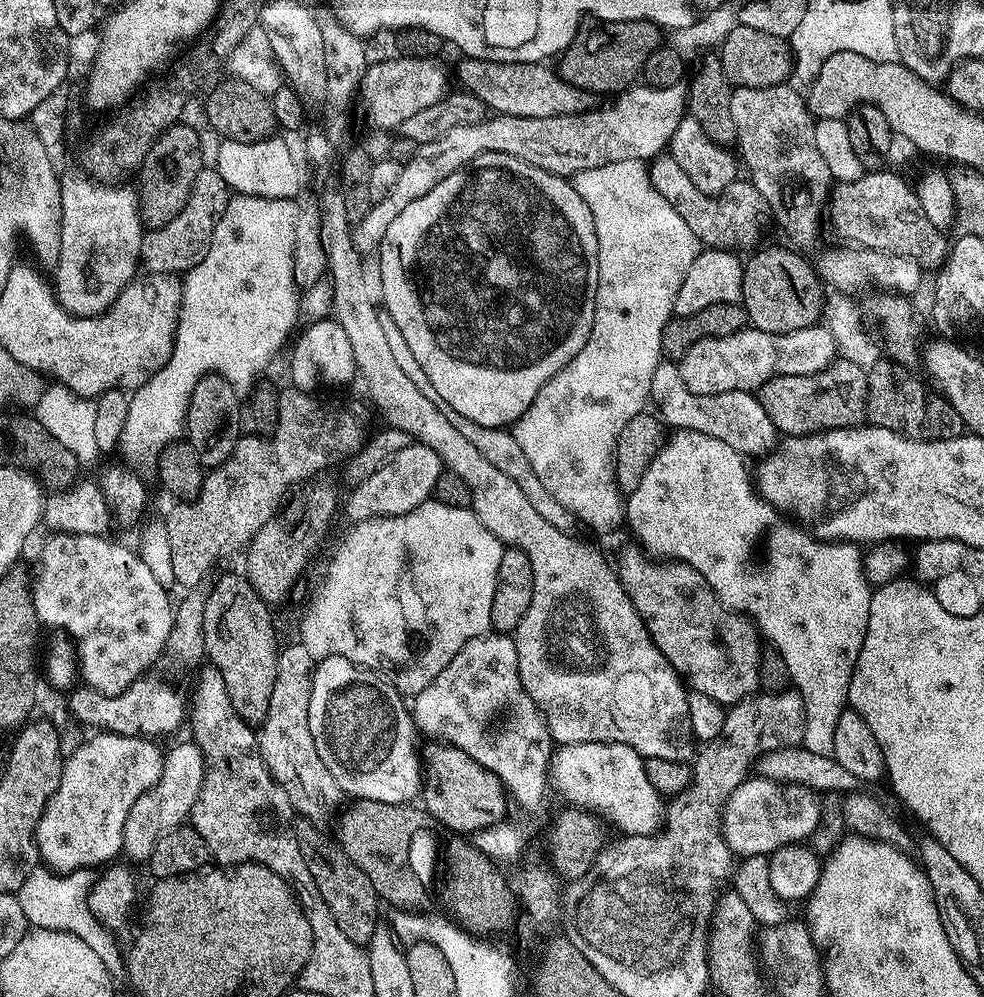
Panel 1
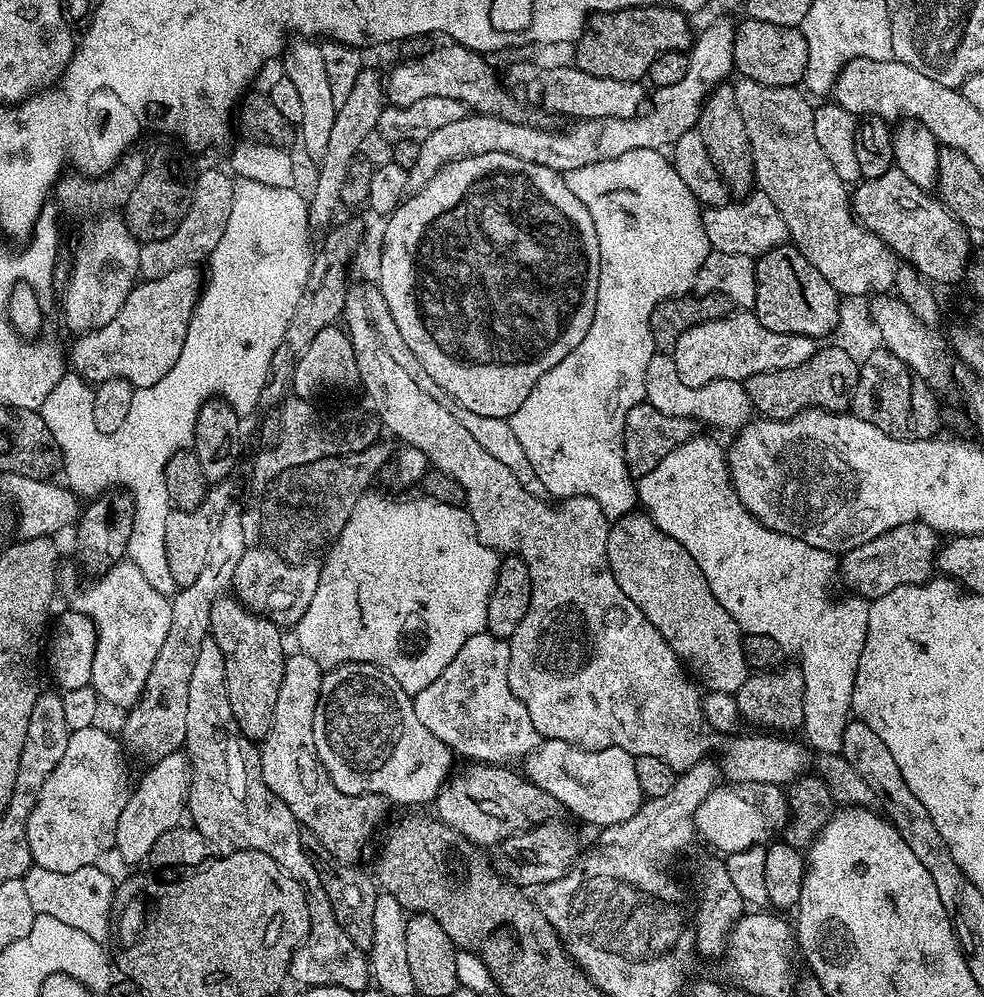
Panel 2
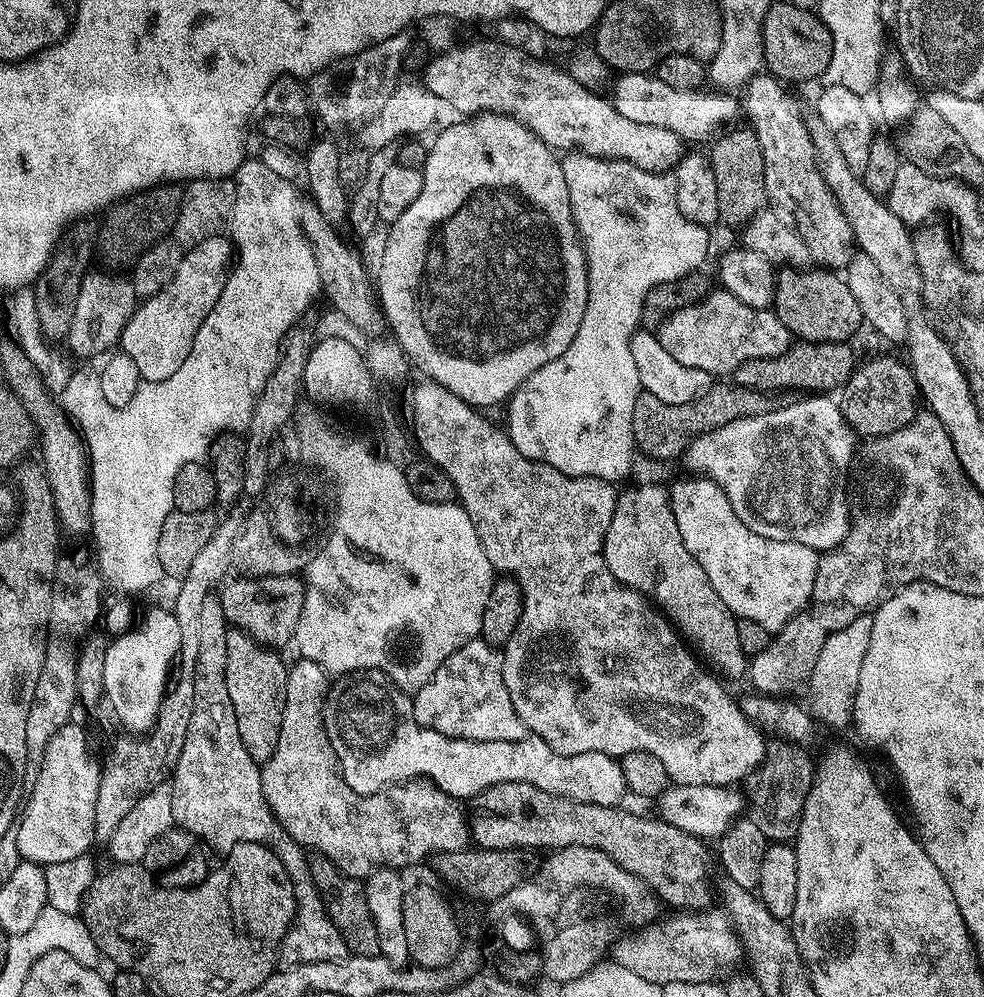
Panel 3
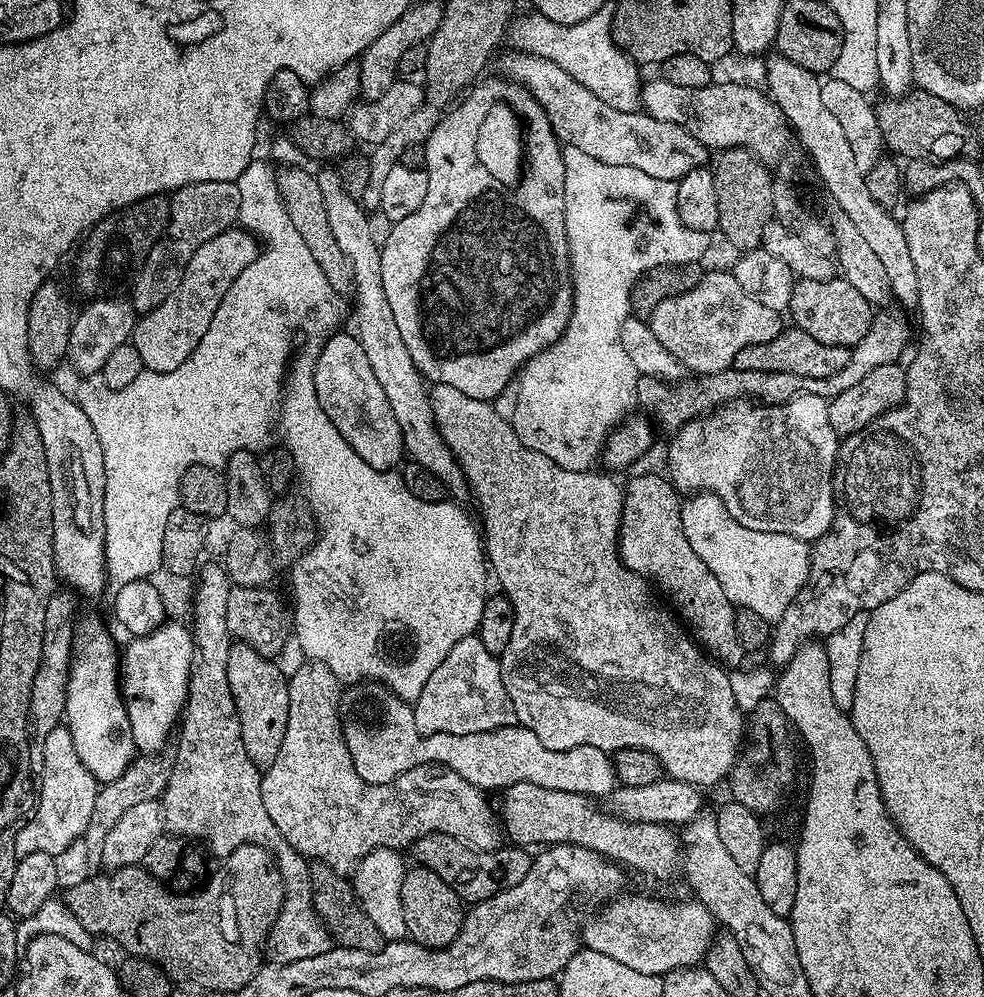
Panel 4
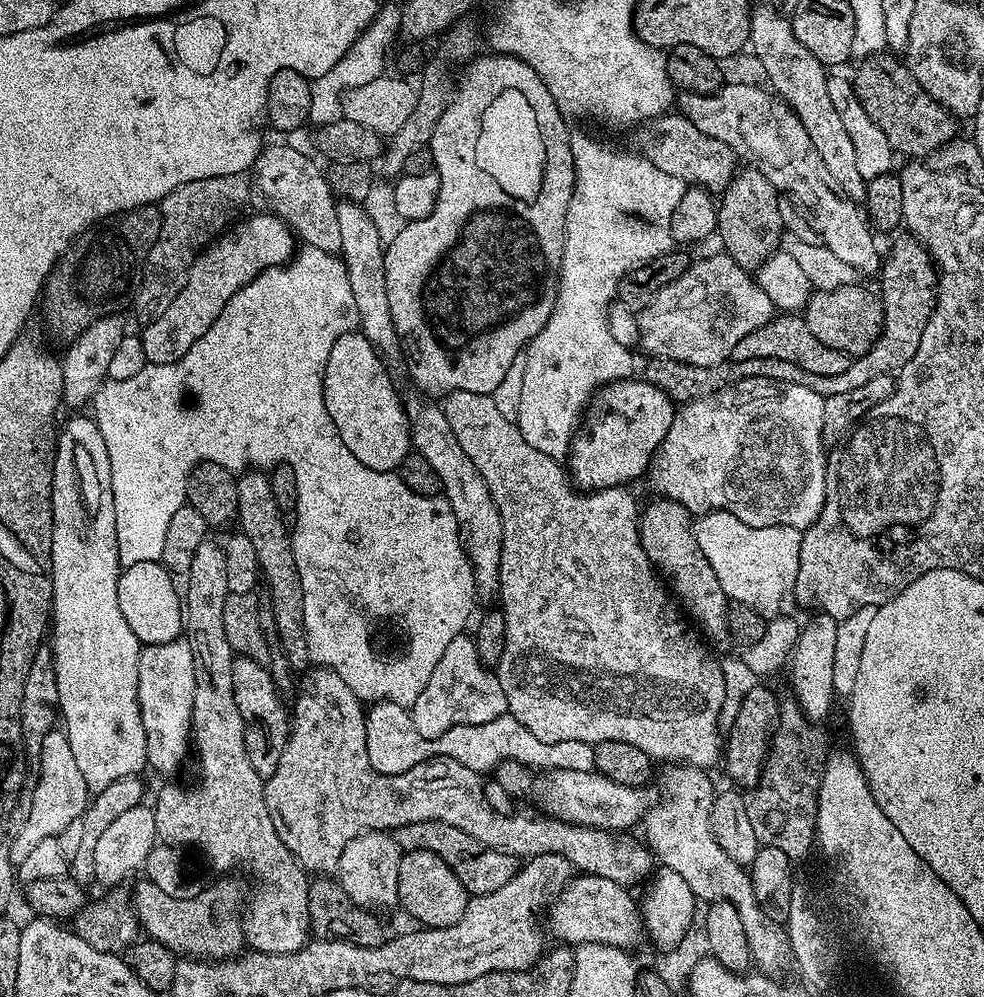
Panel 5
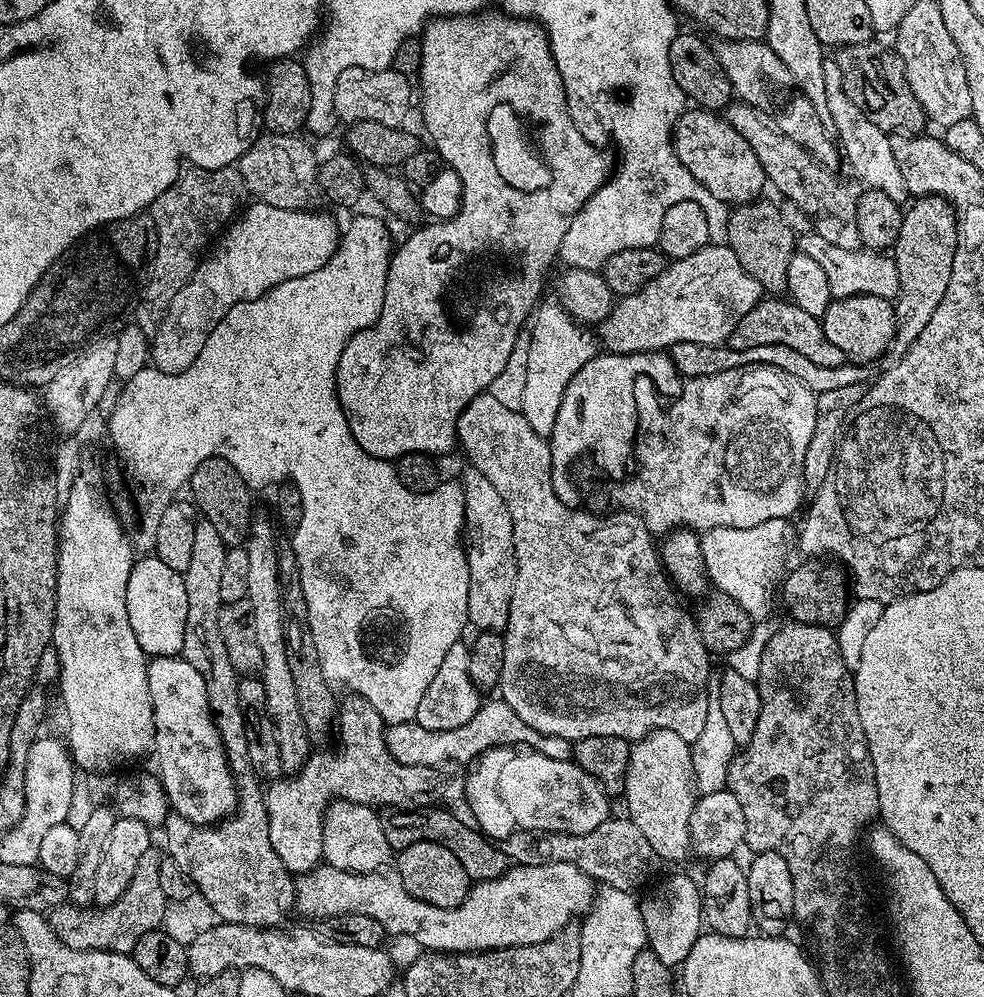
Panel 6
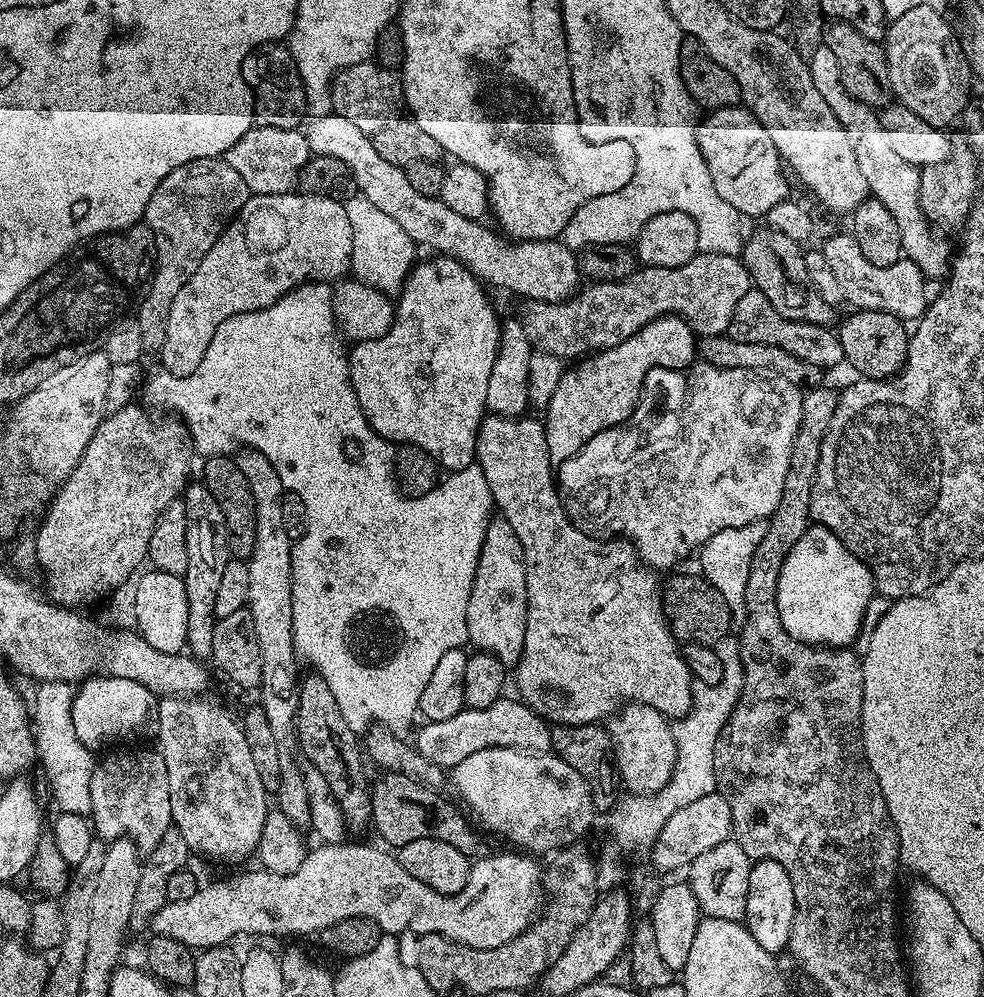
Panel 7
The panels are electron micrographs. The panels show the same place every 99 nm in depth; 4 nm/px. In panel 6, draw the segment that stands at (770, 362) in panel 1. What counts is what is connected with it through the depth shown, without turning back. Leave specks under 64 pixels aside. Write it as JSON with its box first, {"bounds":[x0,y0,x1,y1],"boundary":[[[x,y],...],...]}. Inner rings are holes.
{"bounds":[598,242,762,354],"boundary":[[[709,242],[702,250],[698,250],[694,254],[690,254],[690,258],[682,258],[681,260],[673,260],[665,267],[662,274],[658,274],[658,278],[654,278],[646,286],[642,286],[642,290],[638,290],[629,296],[621,296],[613,303],[612,313],[608,315],[607,320],[601,320],[598,325],[599,343],[605,344],[608,352],[617,352],[618,354],[638,354],[639,352],[659,352],[661,350],[670,350],[675,344],[680,342],[698,342],[699,344],[724,344],[730,338],[730,334],[734,330],[734,326],[738,322],[742,322],[742,318],[746,318],[746,314],[750,314],[750,310],[754,310],[754,306],[762,299],[762,289],[757,280],[750,278],[750,274],[746,274],[746,270],[742,270],[742,262],[738,262],[738,258],[734,254],[734,250],[729,248],[727,243],[714,244]]]}

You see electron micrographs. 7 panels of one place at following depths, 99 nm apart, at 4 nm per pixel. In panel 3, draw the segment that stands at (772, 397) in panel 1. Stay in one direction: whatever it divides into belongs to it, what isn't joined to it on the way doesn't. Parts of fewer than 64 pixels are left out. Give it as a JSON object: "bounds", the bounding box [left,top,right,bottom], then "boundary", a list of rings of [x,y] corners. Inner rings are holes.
{"bounds":[730,342,858,394],"boundary":[[[796,342],[787,351],[772,359],[758,358],[750,362],[742,362],[742,366],[733,370],[730,376],[739,387],[763,394],[775,394],[774,392],[832,394],[843,389],[846,381],[852,377],[858,367],[858,360],[852,357],[852,346],[848,342],[839,344]]]}

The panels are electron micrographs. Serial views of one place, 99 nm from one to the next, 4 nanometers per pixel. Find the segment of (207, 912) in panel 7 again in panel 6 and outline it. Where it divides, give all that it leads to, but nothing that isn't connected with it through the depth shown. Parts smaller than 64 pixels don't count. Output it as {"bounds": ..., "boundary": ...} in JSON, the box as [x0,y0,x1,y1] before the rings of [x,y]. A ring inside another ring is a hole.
{"bounds":[296,862,598,954],"boundary":[[[550,862],[549,864],[539,864],[538,866],[529,866],[529,864],[516,864],[509,867],[507,872],[502,873],[496,880],[482,880],[473,883],[468,890],[468,897],[465,898],[457,908],[443,908],[442,906],[430,906],[430,902],[422,902],[418,898],[414,898],[414,894],[410,894],[406,890],[406,886],[402,886],[400,877],[395,874],[383,876],[383,871],[374,872],[347,872],[346,870],[336,869],[328,863],[321,863],[319,866],[312,869],[310,872],[303,873],[296,880],[296,907],[297,913],[301,912],[304,916],[317,916],[317,921],[324,921],[329,916],[341,916],[349,912],[350,914],[366,914],[366,918],[374,918],[374,922],[381,924],[385,933],[396,936],[413,936],[418,943],[421,944],[421,949],[431,950],[436,954],[479,954],[482,952],[491,952],[493,948],[521,948],[527,944],[541,944],[550,939],[554,934],[558,934],[566,927],[573,923],[581,914],[584,914],[591,907],[594,899],[597,897],[598,884],[597,881],[591,880],[589,876],[582,870],[578,870],[578,866],[570,866],[570,862]]]}

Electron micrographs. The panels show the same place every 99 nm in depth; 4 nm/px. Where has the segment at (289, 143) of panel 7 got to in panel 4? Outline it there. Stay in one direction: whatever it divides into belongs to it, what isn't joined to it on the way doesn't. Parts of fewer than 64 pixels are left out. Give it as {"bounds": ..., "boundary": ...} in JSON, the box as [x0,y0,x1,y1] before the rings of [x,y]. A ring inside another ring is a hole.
{"bounds":[276,166,352,294],"boundary":[[[284,166],[277,171],[276,181],[282,202],[286,206],[286,214],[290,214],[290,222],[294,222],[294,230],[302,234],[302,242],[310,246],[310,254],[314,254],[314,262],[322,266],[322,274],[330,282],[333,290],[341,294],[352,292],[352,271],[346,254],[338,246],[334,233],[330,231],[330,221],[326,218],[326,202],[322,202],[322,190],[318,190],[315,175],[299,166]]]}

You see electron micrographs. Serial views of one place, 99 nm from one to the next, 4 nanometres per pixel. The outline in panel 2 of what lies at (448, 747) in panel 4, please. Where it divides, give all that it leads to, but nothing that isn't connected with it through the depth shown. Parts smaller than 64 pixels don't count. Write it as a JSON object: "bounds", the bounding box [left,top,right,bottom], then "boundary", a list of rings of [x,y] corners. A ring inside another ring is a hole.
{"bounds":[314,664,642,826],"boundary":[[[339,664],[325,671],[318,706],[314,710],[314,746],[321,766],[327,770],[329,778],[334,786],[338,786],[338,790],[342,790],[342,794],[383,796],[393,805],[431,805],[453,771],[452,749],[434,738],[434,734],[430,734],[430,730],[418,722],[409,693],[396,687],[385,673],[372,664]],[[544,740],[529,756],[524,757],[522,772],[532,783],[546,790],[546,794],[558,798],[561,809],[568,811],[569,808],[578,819],[585,820],[588,824],[596,824],[595,826],[626,822],[642,803],[636,757],[621,748],[603,748],[596,752],[593,748],[578,748],[575,744],[567,744],[561,740]]]}

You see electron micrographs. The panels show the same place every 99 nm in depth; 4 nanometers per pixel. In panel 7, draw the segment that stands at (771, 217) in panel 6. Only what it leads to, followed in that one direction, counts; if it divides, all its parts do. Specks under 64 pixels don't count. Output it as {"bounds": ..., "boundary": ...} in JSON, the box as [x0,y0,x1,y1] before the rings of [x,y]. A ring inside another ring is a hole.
{"bounds":[742,226,833,325],"boundary":[[[761,226],[753,236],[751,233],[745,239],[742,259],[744,267],[748,269],[749,281],[762,294],[766,294],[766,298],[770,298],[770,306],[774,306],[782,318],[807,324],[831,325],[833,305],[827,304],[812,285],[804,254],[801,241],[786,238],[786,234],[778,234],[778,230]]]}

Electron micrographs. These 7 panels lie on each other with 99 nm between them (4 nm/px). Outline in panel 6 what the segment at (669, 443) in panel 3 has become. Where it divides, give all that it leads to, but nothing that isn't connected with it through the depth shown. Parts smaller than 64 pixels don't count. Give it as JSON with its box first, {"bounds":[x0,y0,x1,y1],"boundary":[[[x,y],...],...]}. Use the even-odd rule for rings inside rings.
{"bounds":[670,195,958,394],"boundary":[[[938,195],[919,197],[913,199],[911,204],[912,209],[904,212],[902,230],[898,230],[898,238],[890,252],[896,262],[900,282],[894,301],[896,333],[892,345],[878,361],[881,369],[897,364],[906,350],[914,346],[914,338],[922,334],[930,318],[934,318],[934,310],[938,310],[938,302],[942,302],[946,286],[950,286],[950,274],[954,266],[958,216],[953,205]],[[680,342],[670,349],[670,357],[673,367],[684,378],[709,376],[726,370],[753,366],[785,368],[787,372],[794,374],[794,378],[798,378],[798,382],[802,382],[802,386],[817,394],[826,390],[839,390],[842,386],[854,386],[865,379],[865,369],[855,362],[846,362],[842,366],[818,366],[815,362],[810,362],[810,358],[798,354],[798,350],[790,350],[786,346],[750,346],[746,350],[734,350],[724,344]]]}

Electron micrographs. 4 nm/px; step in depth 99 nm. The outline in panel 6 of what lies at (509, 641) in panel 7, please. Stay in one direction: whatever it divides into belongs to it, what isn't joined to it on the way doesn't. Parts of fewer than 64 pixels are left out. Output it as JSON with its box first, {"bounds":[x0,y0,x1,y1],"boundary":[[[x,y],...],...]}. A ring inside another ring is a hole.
{"bounds":[462,466,514,630],"boundary":[[[468,466],[462,479],[464,489],[464,535],[462,543],[470,570],[470,594],[466,598],[468,624],[476,630],[503,630],[510,618],[514,594],[514,522],[498,489],[474,466]]]}

